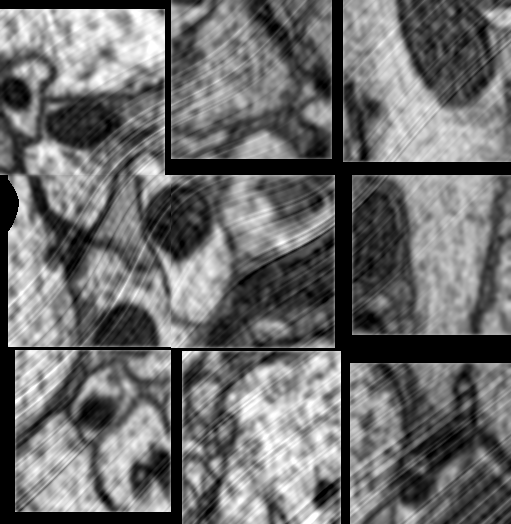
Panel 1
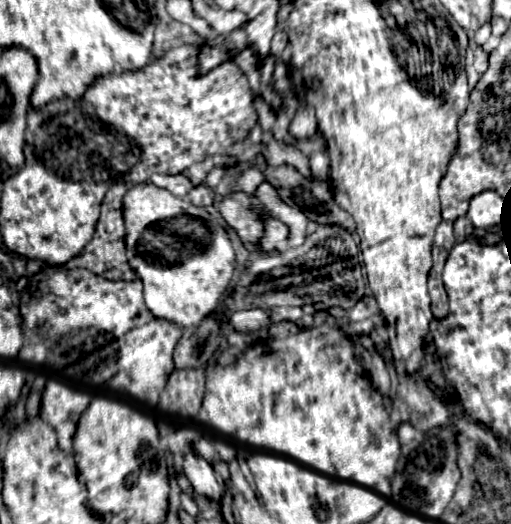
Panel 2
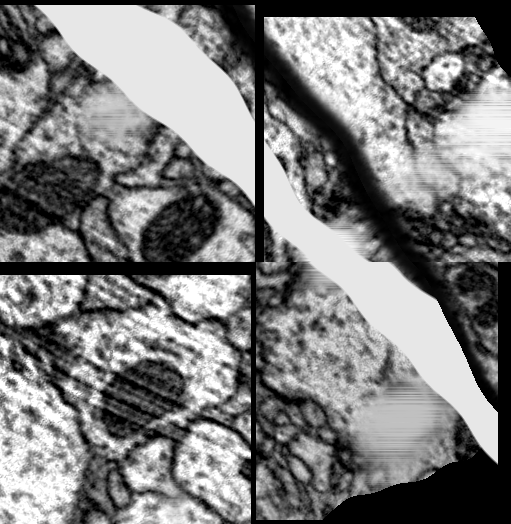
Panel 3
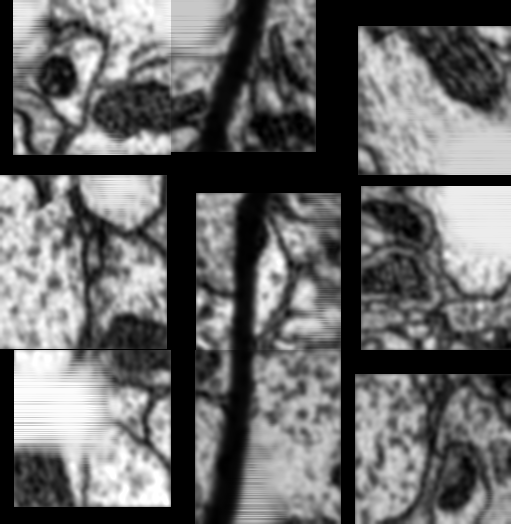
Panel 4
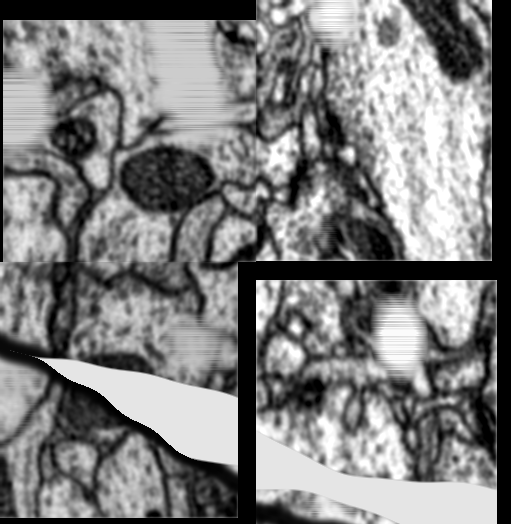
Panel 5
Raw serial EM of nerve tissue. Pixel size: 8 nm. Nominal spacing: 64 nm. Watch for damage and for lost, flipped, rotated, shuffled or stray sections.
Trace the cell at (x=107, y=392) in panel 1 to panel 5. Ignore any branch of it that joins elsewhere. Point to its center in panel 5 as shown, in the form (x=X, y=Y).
(x=78, y=459)

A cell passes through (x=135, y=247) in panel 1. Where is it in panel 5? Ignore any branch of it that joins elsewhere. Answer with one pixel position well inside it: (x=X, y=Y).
(x=166, y=262)

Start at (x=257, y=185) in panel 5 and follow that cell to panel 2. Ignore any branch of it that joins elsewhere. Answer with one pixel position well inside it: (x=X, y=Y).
(x=201, y=196)

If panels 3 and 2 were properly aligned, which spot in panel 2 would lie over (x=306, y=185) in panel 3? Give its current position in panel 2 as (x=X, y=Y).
(x=261, y=253)

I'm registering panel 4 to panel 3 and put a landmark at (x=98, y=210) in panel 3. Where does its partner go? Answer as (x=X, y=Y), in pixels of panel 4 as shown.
(x=179, y=141)

